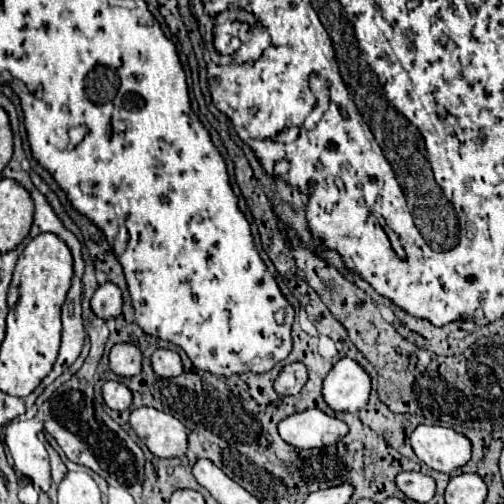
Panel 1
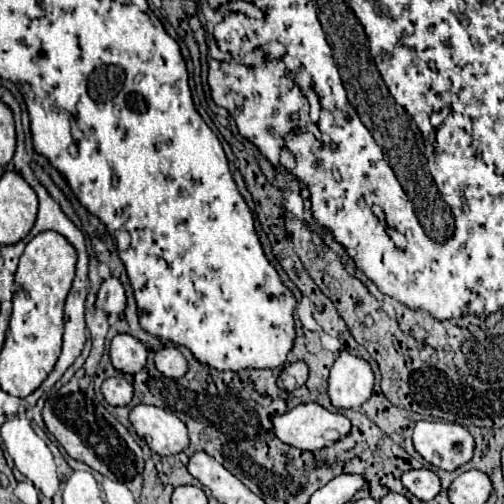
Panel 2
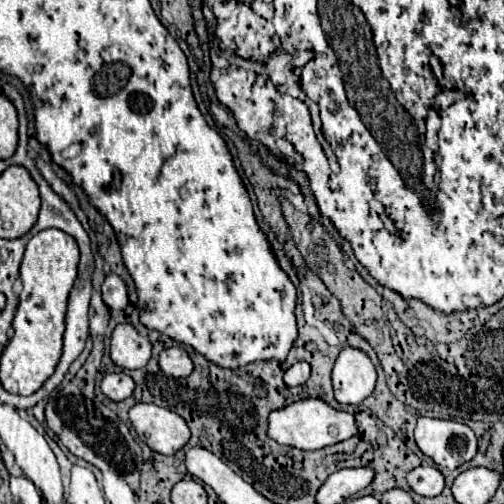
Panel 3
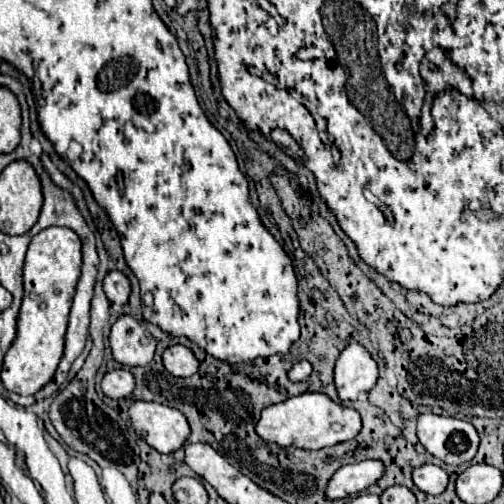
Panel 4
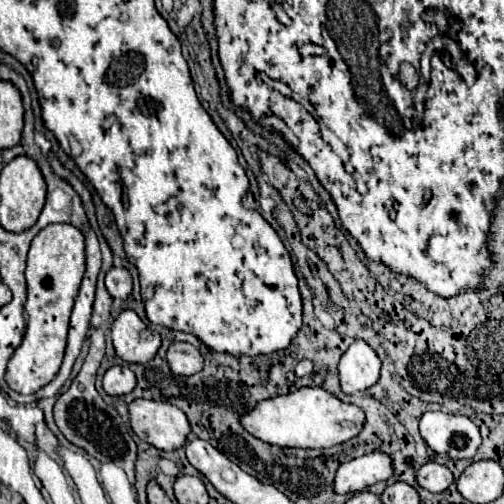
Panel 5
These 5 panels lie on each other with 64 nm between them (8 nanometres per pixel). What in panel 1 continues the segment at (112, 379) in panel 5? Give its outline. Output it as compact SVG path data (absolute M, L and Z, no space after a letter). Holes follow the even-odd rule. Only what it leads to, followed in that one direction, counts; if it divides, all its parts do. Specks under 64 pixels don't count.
M108 380L102 386L102 396L104 396L104 402L112 410L126 410L132 404L132 392L130 392L130 388L124 386L118 380Z

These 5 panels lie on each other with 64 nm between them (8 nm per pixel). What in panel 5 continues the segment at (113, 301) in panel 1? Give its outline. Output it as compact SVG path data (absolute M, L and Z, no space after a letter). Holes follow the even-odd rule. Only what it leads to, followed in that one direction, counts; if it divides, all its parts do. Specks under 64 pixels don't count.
M124 266L112 268L106 274L106 288L114 298L126 300L132 294L132 276Z

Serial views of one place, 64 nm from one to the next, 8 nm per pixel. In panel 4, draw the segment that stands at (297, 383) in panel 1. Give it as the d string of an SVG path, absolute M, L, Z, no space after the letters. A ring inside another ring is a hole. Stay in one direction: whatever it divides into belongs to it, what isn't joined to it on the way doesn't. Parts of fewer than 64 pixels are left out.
M300 360L298 364L294 364L294 368L288 372L290 380L300 382L300 380L308 380L308 376L312 374L312 364L308 360Z

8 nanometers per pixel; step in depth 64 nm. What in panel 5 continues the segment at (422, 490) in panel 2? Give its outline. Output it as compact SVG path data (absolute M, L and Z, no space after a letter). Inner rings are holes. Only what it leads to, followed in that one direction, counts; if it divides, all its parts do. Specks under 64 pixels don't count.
M426 462L418 474L416 474L416 480L422 488L430 490L430 492L444 492L452 482L454 482L454 476L452 472L444 466L444 464L438 464L438 462Z

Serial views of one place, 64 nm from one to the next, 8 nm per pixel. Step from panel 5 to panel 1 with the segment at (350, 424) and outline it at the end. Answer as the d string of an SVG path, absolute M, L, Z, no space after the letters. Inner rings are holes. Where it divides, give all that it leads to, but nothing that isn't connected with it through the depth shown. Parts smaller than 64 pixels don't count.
M310 408L280 420L278 432L284 442L296 448L324 448L342 440L348 434L348 424L318 408Z

